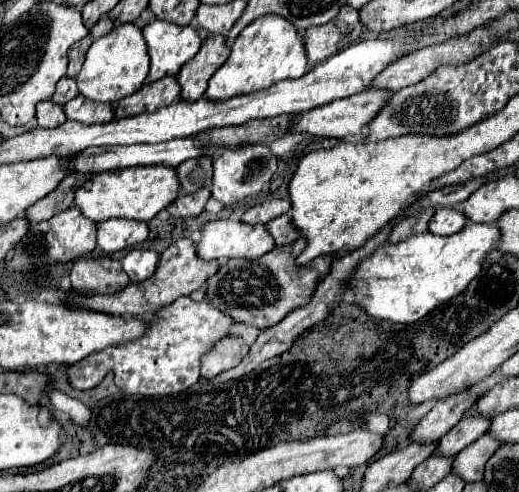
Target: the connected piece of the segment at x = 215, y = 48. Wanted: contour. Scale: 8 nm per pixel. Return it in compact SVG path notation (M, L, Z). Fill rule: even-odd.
M209 35L199 53L181 67L177 81L181 85L181 97L201 97L207 89L211 75L227 61L229 47L223 35Z

